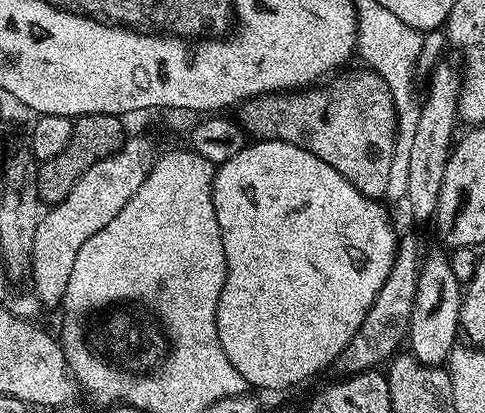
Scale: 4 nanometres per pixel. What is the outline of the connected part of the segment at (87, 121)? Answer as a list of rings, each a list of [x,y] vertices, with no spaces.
[[[105,112],[75,117],[70,142],[66,142],[65,148],[58,155],[43,161],[36,169],[36,185],[41,203],[51,206],[62,202],[62,198],[70,194],[74,182],[78,182],[78,178],[82,178],[82,174],[86,174],[94,162],[102,162],[102,158],[110,158],[110,154],[117,152],[126,139],[124,123],[121,117]]]

